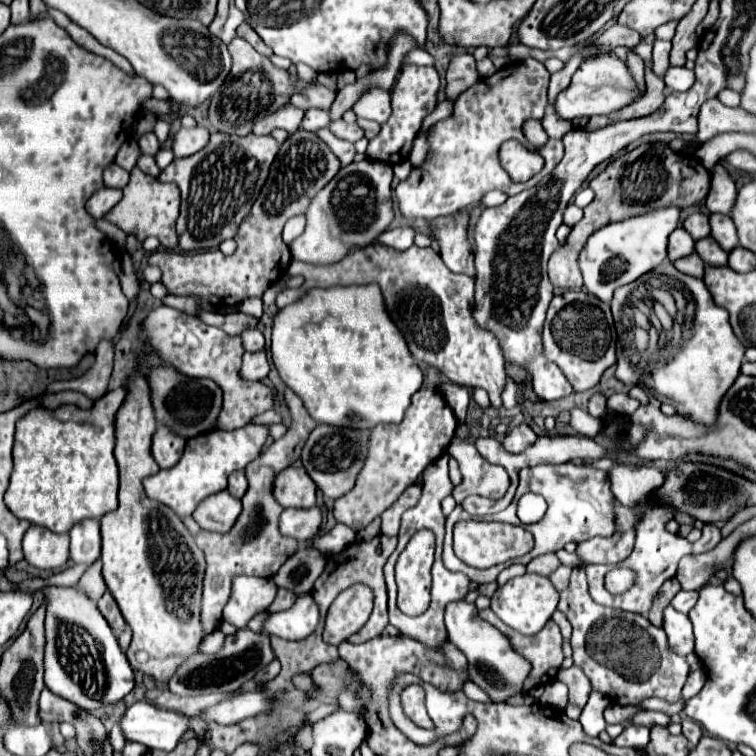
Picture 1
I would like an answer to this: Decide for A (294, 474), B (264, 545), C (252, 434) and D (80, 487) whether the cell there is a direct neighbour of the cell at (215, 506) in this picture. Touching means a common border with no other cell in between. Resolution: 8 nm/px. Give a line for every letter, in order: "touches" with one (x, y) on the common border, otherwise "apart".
A: apart
B: touches (224, 532)
C: touches (205, 499)
D: apart

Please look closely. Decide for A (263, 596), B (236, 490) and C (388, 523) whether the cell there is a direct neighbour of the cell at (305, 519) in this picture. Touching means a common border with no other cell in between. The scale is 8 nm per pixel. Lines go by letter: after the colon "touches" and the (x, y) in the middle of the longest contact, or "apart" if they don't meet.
A: apart
B: apart
C: apart

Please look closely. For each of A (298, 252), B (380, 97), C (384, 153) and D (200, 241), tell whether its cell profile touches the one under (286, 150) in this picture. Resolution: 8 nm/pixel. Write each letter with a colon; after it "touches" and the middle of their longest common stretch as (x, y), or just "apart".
A: touches (321, 189)
B: apart
C: apart
D: touches (261, 190)

